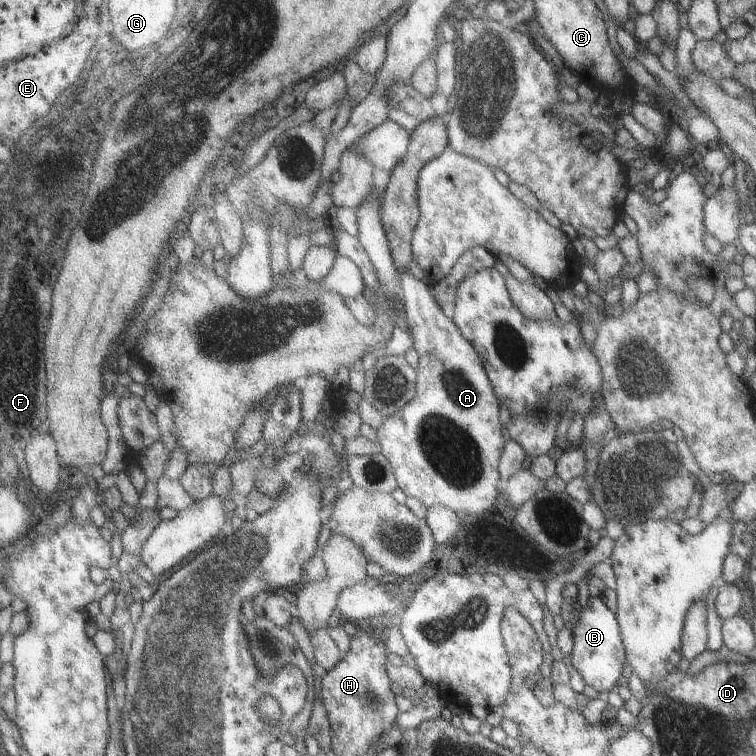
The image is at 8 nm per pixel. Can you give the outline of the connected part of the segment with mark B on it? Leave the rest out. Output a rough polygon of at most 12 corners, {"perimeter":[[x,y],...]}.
{"perimeter":[[598,596],[579,607],[572,667],[600,696],[616,686],[624,650]]}

